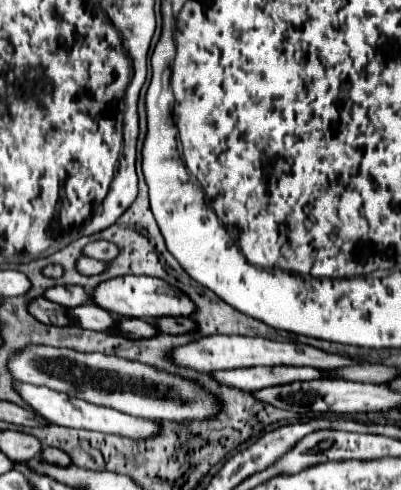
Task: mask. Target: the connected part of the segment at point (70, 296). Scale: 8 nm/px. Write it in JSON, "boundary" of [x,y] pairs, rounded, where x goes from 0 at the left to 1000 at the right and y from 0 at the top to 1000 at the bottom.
{"boundary":[[[132,584],[112,596],[112,608],[167,629],[187,629],[227,616],[227,600],[202,584]]]}

